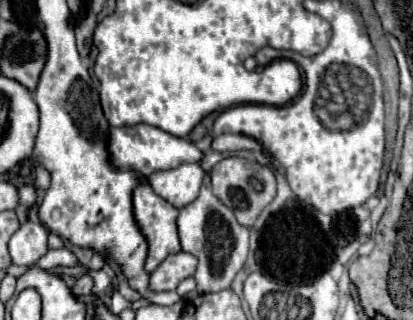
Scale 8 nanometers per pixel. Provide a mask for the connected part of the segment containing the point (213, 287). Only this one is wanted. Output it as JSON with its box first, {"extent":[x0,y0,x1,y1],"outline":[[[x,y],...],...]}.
{"extent":[178,175,250,293],"outline":[[[204,175],[200,195],[180,209],[178,215],[178,235],[182,243],[182,251],[194,255],[198,259],[198,267],[194,273],[194,279],[198,283],[198,293],[212,293],[228,289],[234,275],[242,269],[246,257],[248,257],[248,237],[250,229],[240,225],[232,213],[212,191],[210,175]]]}

